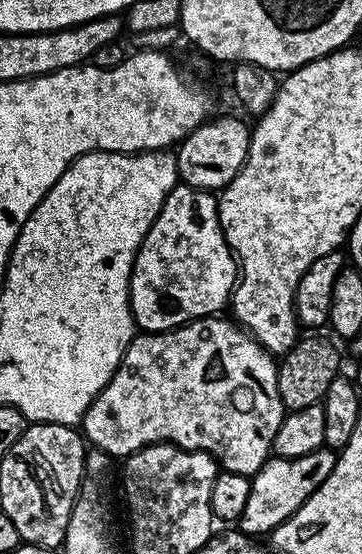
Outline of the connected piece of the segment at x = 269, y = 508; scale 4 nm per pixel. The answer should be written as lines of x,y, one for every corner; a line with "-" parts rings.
326,447
311,451
302,457
287,459
286,457
270,456
265,466
254,473
250,480
250,495
247,497
246,507
239,520
240,532
246,535
268,535
279,523
283,523
317,490
331,475
337,462
337,453

